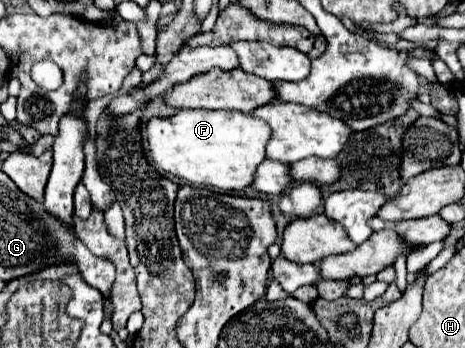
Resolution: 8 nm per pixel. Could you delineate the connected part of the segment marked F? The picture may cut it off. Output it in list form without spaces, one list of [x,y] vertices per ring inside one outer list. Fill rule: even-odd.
[[[179,110],[167,118],[153,116],[143,124],[141,132],[155,170],[187,180],[193,187],[214,187],[224,192],[239,192],[251,184],[255,166],[265,160],[265,144],[271,136],[271,128],[265,122],[259,122],[257,118],[235,110]]]

